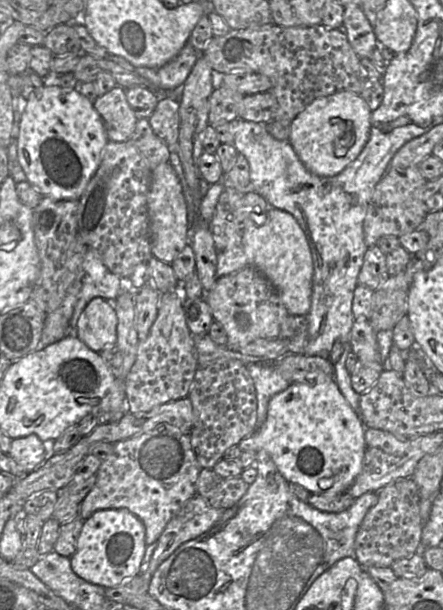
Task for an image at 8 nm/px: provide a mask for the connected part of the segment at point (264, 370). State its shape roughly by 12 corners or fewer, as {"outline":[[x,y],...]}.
{"outline":[[248,364],[257,397],[257,430],[271,397],[291,383],[271,364]]}

